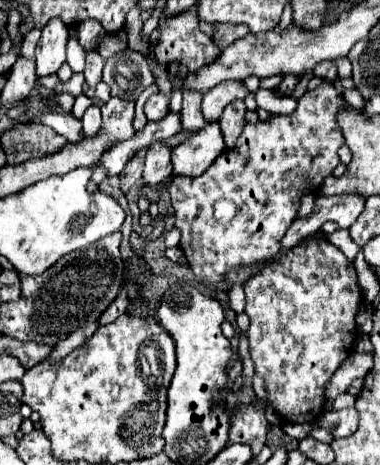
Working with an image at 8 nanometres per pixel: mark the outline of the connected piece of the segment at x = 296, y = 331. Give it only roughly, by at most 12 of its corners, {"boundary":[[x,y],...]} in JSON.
{"boundary":[[305,239],[243,287],[249,353],[285,423],[317,421],[363,291]]}

